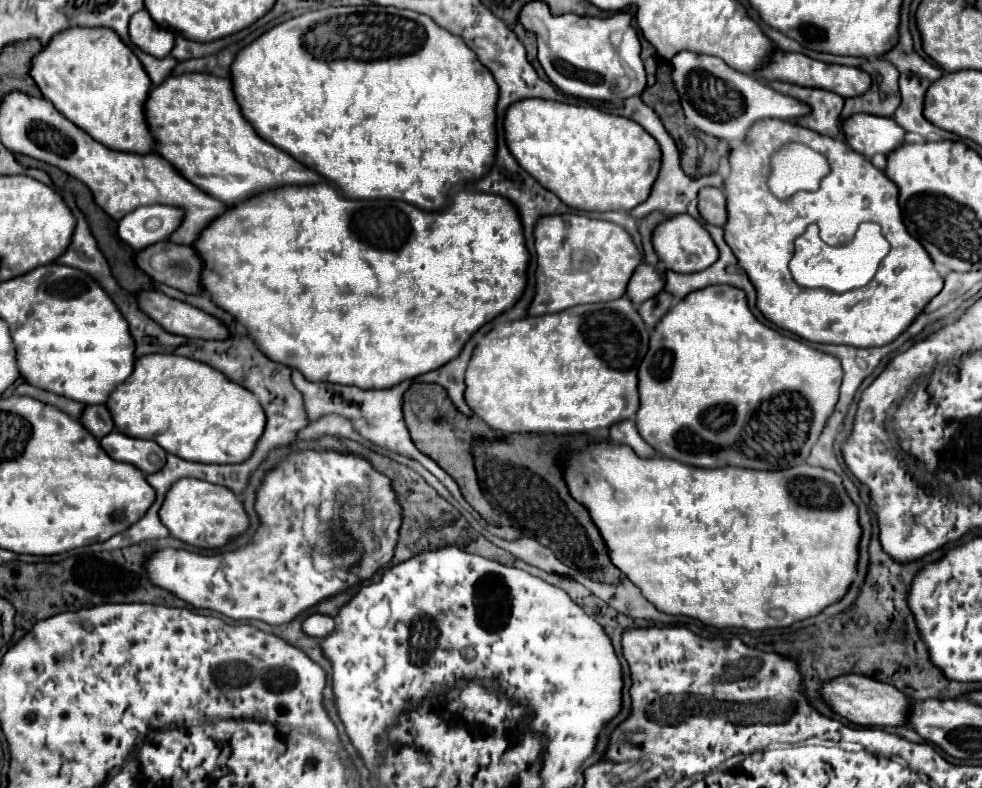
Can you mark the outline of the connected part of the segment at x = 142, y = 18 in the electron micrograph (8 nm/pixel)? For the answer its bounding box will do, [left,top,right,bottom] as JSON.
[130,9,174,57]

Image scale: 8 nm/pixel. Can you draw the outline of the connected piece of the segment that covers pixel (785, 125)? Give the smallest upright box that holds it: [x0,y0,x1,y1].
[724,119,944,347]

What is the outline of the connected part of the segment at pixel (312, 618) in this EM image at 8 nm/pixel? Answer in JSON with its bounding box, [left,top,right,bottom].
[302,613,334,637]

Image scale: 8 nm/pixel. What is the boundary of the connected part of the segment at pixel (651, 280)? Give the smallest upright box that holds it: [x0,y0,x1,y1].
[626,263,666,307]

